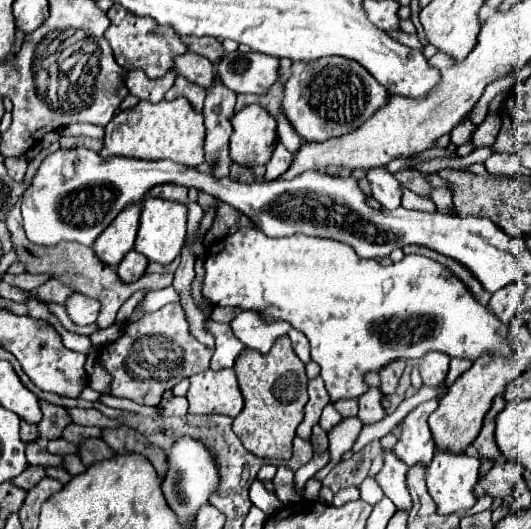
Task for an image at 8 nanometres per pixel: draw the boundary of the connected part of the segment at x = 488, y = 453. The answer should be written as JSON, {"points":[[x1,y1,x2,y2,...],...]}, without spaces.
{"points":[[496,396,492,408,490,408,488,414,484,416,484,426,482,426,478,438,476,438,474,444,472,444,472,446,478,450,480,458,490,460,490,462,504,462,504,456,502,456,502,452,498,450,498,446,496,446,496,442,494,442,494,420,496,420,498,412,502,412,504,406,506,406,504,396]]}

